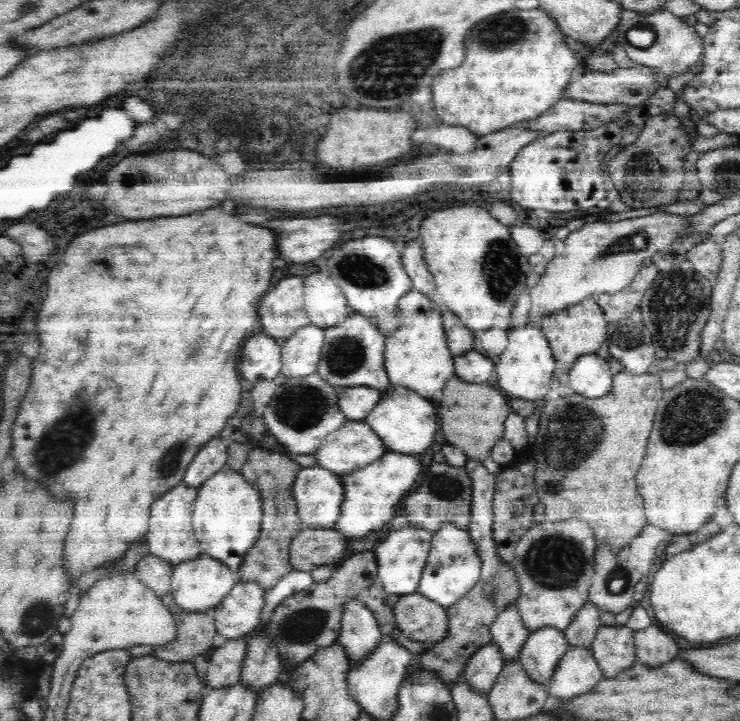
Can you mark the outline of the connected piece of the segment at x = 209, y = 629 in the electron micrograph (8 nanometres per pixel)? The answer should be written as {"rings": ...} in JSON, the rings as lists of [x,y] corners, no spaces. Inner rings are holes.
{"rings":[[[172,592],[162,595],[161,599],[173,616],[178,634],[166,644],[154,645],[153,655],[170,662],[192,661],[198,654],[208,656],[215,649],[212,638],[217,634],[212,614],[181,609]]]}

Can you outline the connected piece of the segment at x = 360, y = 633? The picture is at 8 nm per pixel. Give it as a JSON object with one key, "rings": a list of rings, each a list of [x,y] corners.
{"rings":[[[360,599],[348,601],[343,608],[341,630],[338,642],[346,651],[350,664],[363,661],[373,653],[384,636],[374,613]]]}

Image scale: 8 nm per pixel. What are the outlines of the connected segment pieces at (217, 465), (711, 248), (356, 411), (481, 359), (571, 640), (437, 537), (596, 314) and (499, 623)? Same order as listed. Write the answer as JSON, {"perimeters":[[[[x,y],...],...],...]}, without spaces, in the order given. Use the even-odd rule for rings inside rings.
{"perimeters":[[[[222,438],[210,440],[206,446],[200,448],[196,460],[185,470],[184,483],[193,488],[200,488],[204,482],[219,470],[226,468],[227,456],[231,446],[226,446]]],[[[705,239],[694,245],[687,253],[687,259],[693,264],[694,270],[704,278],[714,282],[723,261],[723,247],[720,239]]],[[[351,386],[339,390],[339,407],[346,420],[364,421],[378,404],[383,391],[371,386]]],[[[476,349],[468,351],[454,359],[455,376],[471,383],[483,383],[494,372],[495,359],[486,356]]],[[[592,601],[582,605],[564,633],[569,646],[590,648],[596,632],[601,628],[600,613],[601,610]]],[[[445,523],[433,533],[431,550],[424,567],[417,592],[432,599],[439,605],[449,607],[476,588],[480,581],[482,560],[478,555],[478,547],[470,538],[468,530]]],[[[594,296],[586,297],[578,304],[569,307],[566,310],[556,312],[556,314],[542,317],[539,322],[542,333],[550,343],[554,358],[560,360],[570,369],[579,356],[596,353],[600,344],[605,340],[609,322],[605,319],[605,315],[600,309],[600,305],[596,303]]],[[[514,603],[500,610],[491,627],[492,641],[500,647],[504,664],[519,658],[519,652],[531,634],[522,623],[520,611]]]]}

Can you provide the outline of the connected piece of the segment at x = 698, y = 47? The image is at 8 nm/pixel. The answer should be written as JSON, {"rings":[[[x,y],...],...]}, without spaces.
{"rings":[[[668,11],[637,15],[632,20],[621,20],[614,41],[626,51],[627,56],[640,65],[656,70],[660,76],[671,79],[683,75],[701,62],[704,55],[703,38],[694,26],[682,22],[681,18]]]}

